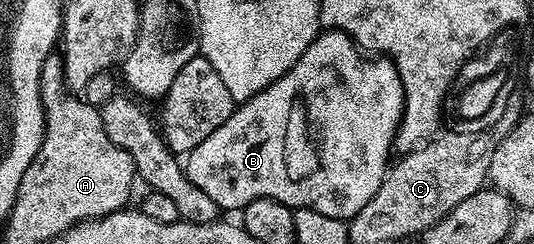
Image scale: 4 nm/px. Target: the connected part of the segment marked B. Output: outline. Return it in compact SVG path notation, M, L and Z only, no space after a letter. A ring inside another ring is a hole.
M323 29L280 80L241 103L208 140L200 140L197 148L185 155L186 179L212 196L223 211L241 212L252 200L267 198L293 211L311 210L320 216L349 220L376 196L385 180L403 112L404 88L394 63L385 56L371 60L344 32Z

